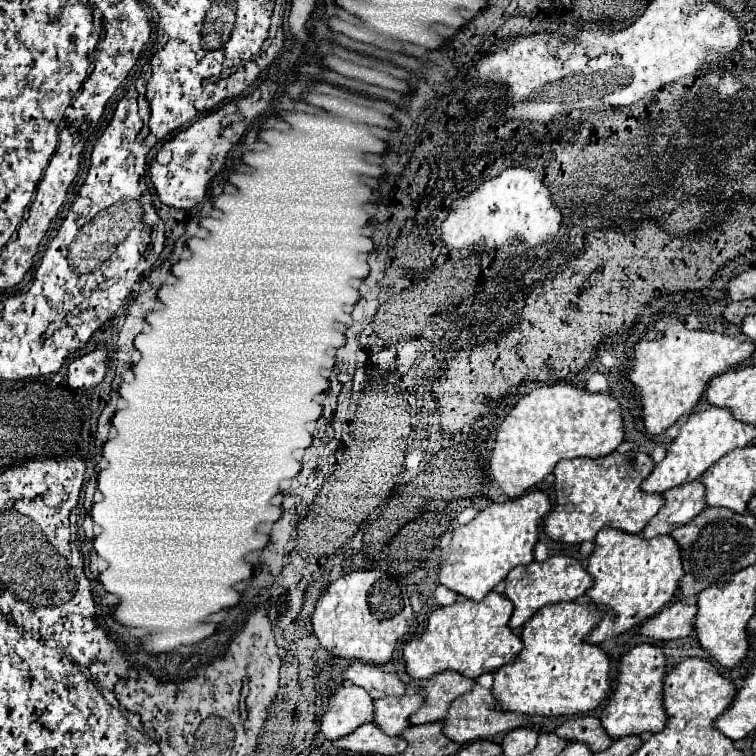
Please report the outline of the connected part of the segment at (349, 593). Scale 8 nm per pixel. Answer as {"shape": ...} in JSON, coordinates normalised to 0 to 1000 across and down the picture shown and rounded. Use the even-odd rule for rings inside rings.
{"shape":[[[503,751],[468,754],[434,772],[431,783],[418,796],[418,807],[413,812],[413,833],[423,847],[426,857],[431,857],[447,870],[511,878],[519,870],[524,849],[532,841],[550,836],[553,831],[550,823],[548,833],[537,833],[534,815],[526,807],[519,807],[513,788],[526,791],[519,786],[521,780],[526,780],[526,775],[516,770],[516,765]]]}

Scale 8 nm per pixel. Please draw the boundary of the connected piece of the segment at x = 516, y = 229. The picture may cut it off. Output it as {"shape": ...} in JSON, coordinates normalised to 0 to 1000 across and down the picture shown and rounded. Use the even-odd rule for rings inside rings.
{"shape":[[[672,222],[661,233],[640,241],[622,259],[606,265],[593,278],[593,288],[585,296],[585,317],[595,328],[608,328],[611,323],[619,323],[619,320],[624,323],[643,315],[672,317],[672,315],[690,315],[693,310],[730,310],[741,294],[743,294],[743,283],[730,272],[730,249],[722,246],[720,235],[714,235],[709,228],[701,228],[696,222]]]}

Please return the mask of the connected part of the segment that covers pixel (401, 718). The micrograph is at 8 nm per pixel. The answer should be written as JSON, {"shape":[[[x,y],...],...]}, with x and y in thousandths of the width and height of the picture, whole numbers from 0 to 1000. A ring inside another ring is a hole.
{"shape":[[[534,918],[534,921],[511,921],[495,926],[495,952],[505,968],[513,974],[526,974],[534,968],[540,958],[540,947],[548,944],[558,934],[561,923],[556,918]]]}

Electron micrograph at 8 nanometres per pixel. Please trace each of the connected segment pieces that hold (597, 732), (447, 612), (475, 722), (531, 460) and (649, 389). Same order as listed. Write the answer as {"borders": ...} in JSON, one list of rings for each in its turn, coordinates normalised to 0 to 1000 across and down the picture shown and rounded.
{"borders":[[[[765,947],[749,952],[735,963],[735,974],[751,981],[772,981],[778,989],[783,989],[783,995],[796,995],[812,981],[807,974],[802,974],[794,952],[786,947]]],[[[648,783],[635,796],[603,794],[598,802],[574,807],[558,841],[550,841],[534,852],[532,868],[540,894],[548,899],[561,899],[579,889],[601,886],[630,899],[635,892],[655,888],[677,876],[690,860],[690,847],[672,831],[675,815],[677,796],[656,783]]],[[[627,905],[627,910],[611,921],[606,921],[590,947],[587,947],[587,963],[585,963],[585,971],[590,971],[590,976],[601,979],[603,984],[619,984],[624,979],[640,979],[646,974],[653,974],[653,971],[661,971],[661,968],[672,968],[672,966],[680,966],[680,963],[688,963],[688,960],[696,960],[698,958],[698,950],[690,947],[690,944],[680,944],[680,942],[659,942],[653,939],[653,921],[646,910],[638,910],[635,905]]],[[[730,508],[706,513],[701,521],[690,524],[677,545],[667,553],[656,574],[656,587],[648,603],[648,627],[672,659],[690,656],[701,643],[714,640],[733,616],[746,606],[794,606],[815,595],[825,582],[823,550],[817,529],[807,521],[780,521],[754,508]]],[[[894,421],[870,423],[865,434],[839,455],[836,487],[831,489],[831,503],[839,508],[841,524],[849,534],[854,571],[876,574],[899,550],[913,548],[931,521],[937,505],[944,497],[958,495],[968,484],[984,479],[995,466],[995,452],[979,452],[947,439],[910,437],[905,426]]]]}

